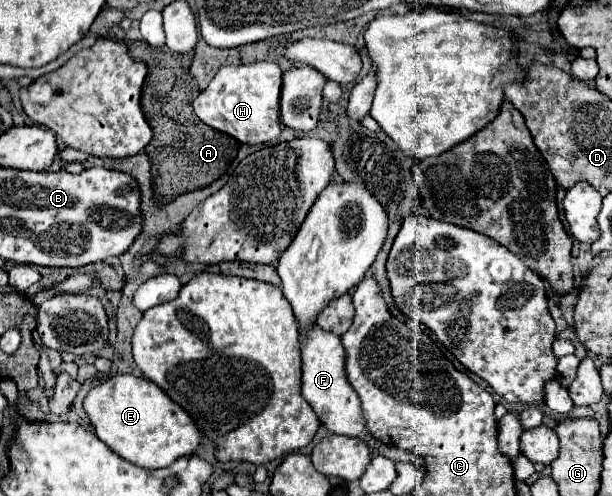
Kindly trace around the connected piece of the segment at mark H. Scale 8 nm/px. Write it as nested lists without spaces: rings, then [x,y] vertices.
[[[271,61],[221,67],[217,75],[211,79],[209,87],[197,95],[197,99],[193,101],[193,109],[205,125],[221,133],[227,133],[241,143],[247,145],[271,143],[281,133],[279,123],[281,75],[283,71],[279,69],[279,65]]]

